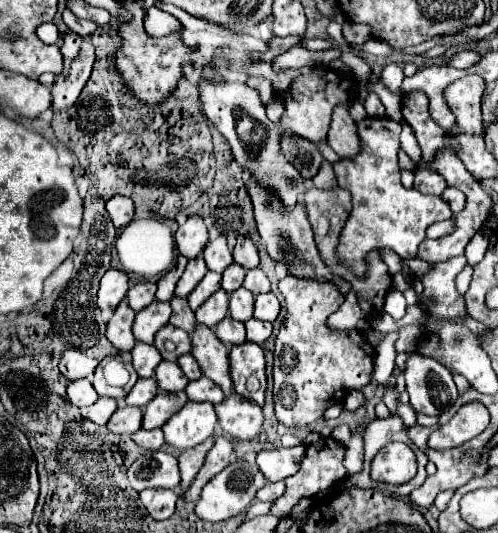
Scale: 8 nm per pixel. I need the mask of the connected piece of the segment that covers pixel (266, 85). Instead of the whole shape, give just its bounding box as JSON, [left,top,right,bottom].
[248,78,272,104]

